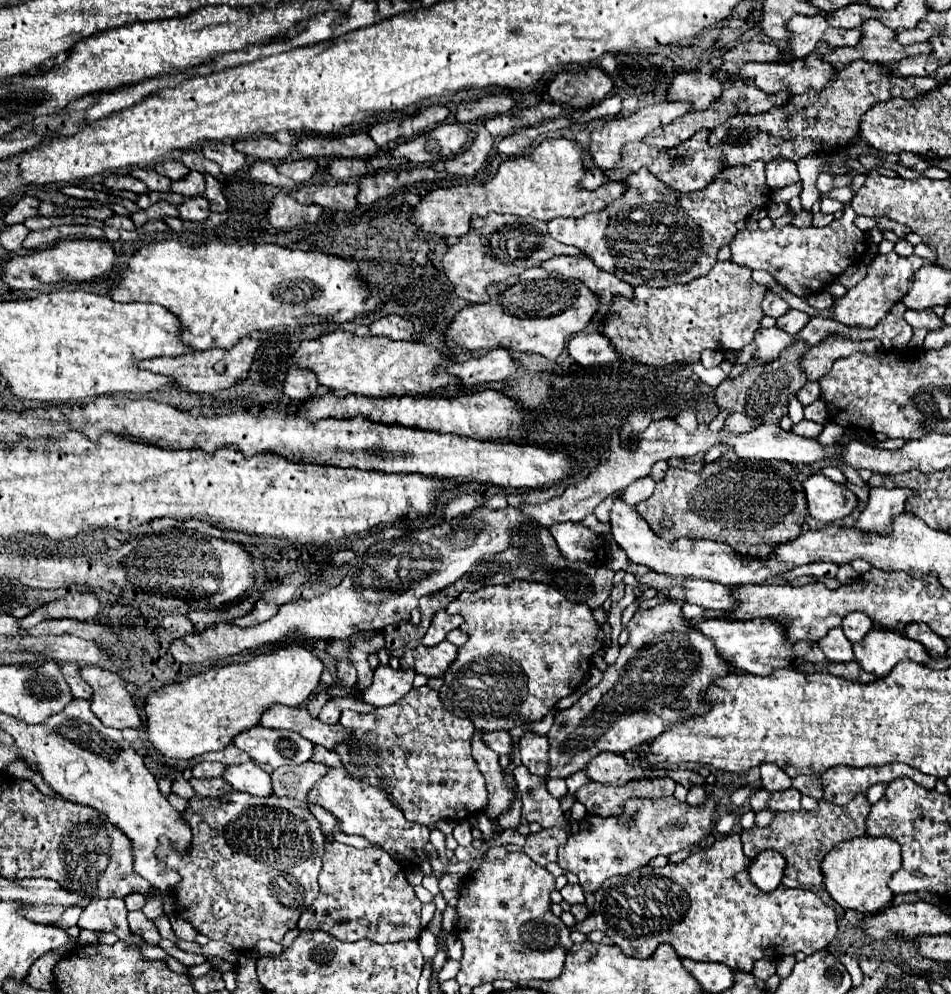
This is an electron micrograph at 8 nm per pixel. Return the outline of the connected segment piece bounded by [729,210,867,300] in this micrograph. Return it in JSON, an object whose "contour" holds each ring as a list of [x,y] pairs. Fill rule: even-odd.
{"contour":[[[855,212],[843,214],[841,220],[833,220],[825,228],[771,228],[771,230],[739,230],[733,238],[731,260],[751,270],[759,268],[769,272],[775,282],[787,292],[807,298],[809,294],[827,288],[829,280],[835,280],[847,266],[855,264],[865,252],[865,232],[855,226]]]}

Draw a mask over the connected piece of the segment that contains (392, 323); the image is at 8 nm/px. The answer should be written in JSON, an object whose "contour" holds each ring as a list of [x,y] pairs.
{"contour":[[[383,316],[371,324],[371,334],[387,336],[391,340],[411,340],[413,324],[401,316]]]}

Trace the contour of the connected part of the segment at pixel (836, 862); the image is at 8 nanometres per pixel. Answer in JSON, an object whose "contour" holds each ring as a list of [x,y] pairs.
{"contour":[[[861,836],[847,842],[839,842],[821,862],[821,872],[825,876],[823,884],[831,898],[843,906],[859,912],[877,912],[893,900],[889,890],[891,874],[901,868],[901,846],[895,840]]]}

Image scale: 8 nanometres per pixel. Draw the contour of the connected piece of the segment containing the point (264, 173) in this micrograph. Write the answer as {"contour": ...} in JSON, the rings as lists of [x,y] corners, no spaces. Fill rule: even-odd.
{"contour":[[[255,162],[255,164],[251,164],[249,174],[251,174],[257,182],[277,186],[277,188],[281,188],[281,190],[285,190],[285,192],[293,192],[293,190],[297,188],[297,184],[295,184],[291,178],[279,174],[277,168],[275,168],[273,164],[269,164],[269,162]]]}

